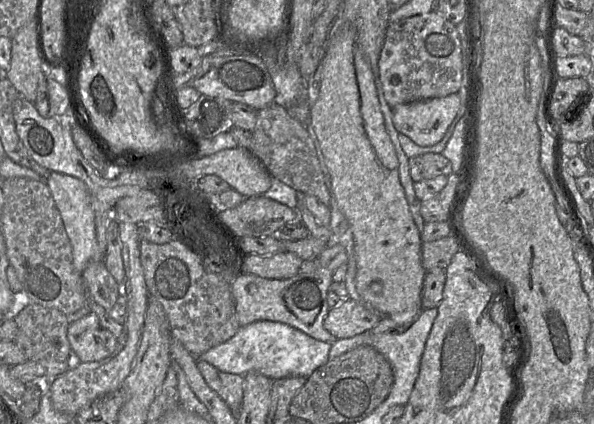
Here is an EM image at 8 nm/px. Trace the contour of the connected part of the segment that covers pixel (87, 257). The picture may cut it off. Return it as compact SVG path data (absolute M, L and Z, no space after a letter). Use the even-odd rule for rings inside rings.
M51 172L45 181L50 189L56 208L61 215L66 234L70 240L73 265L76 271L82 274L90 262L104 260L104 254L102 254L96 239L95 214L92 208L90 192L81 180L58 172Z

